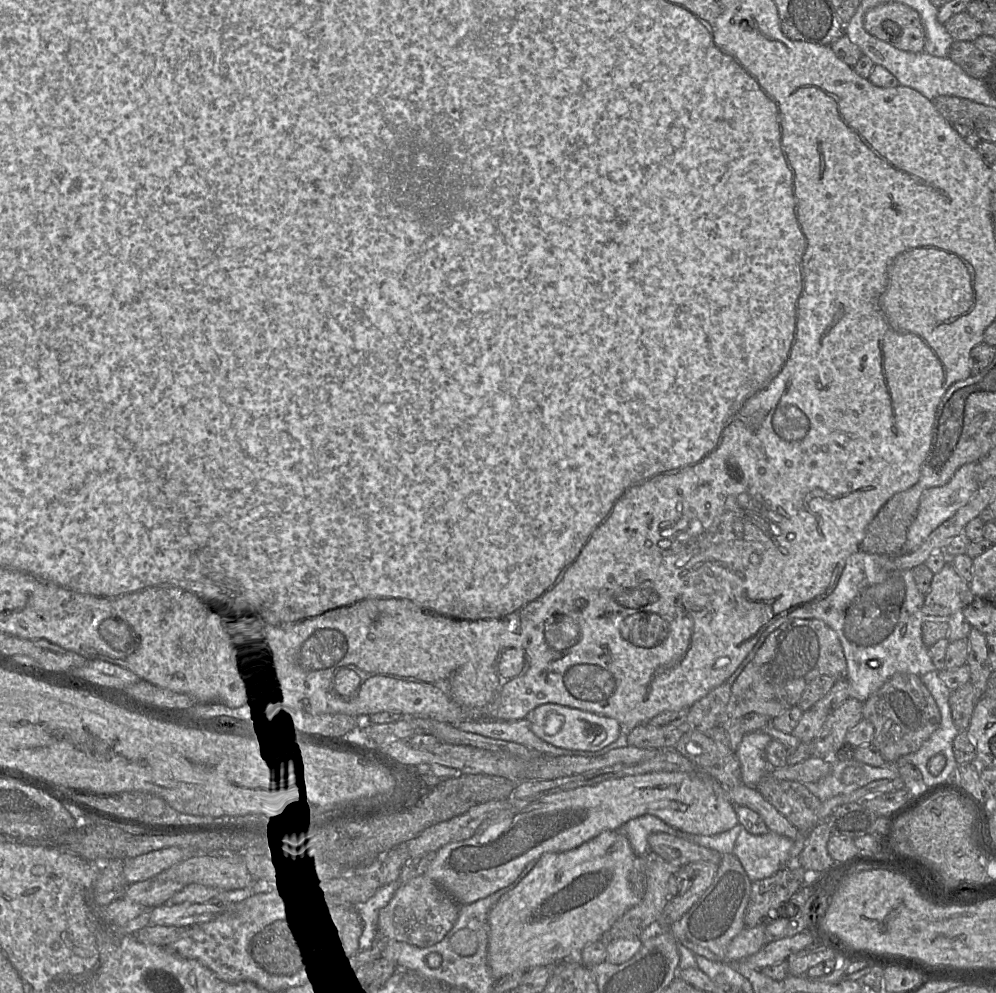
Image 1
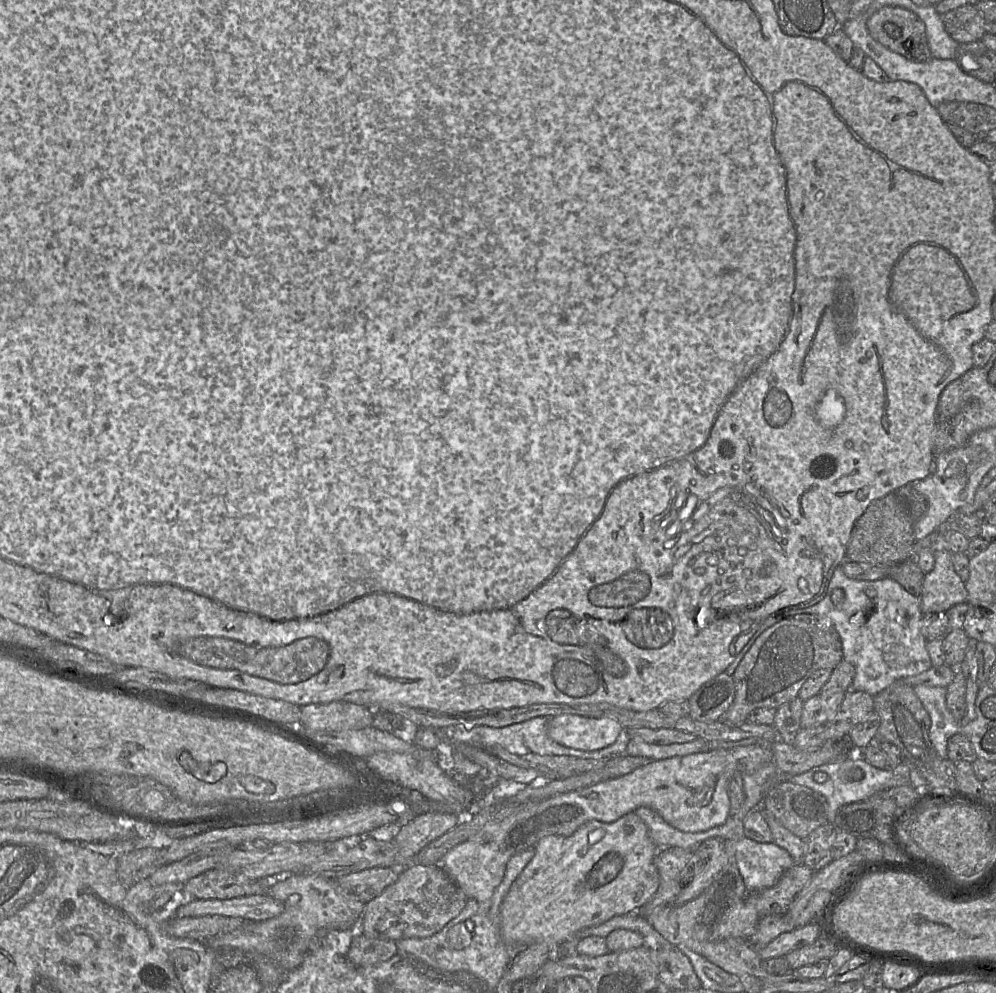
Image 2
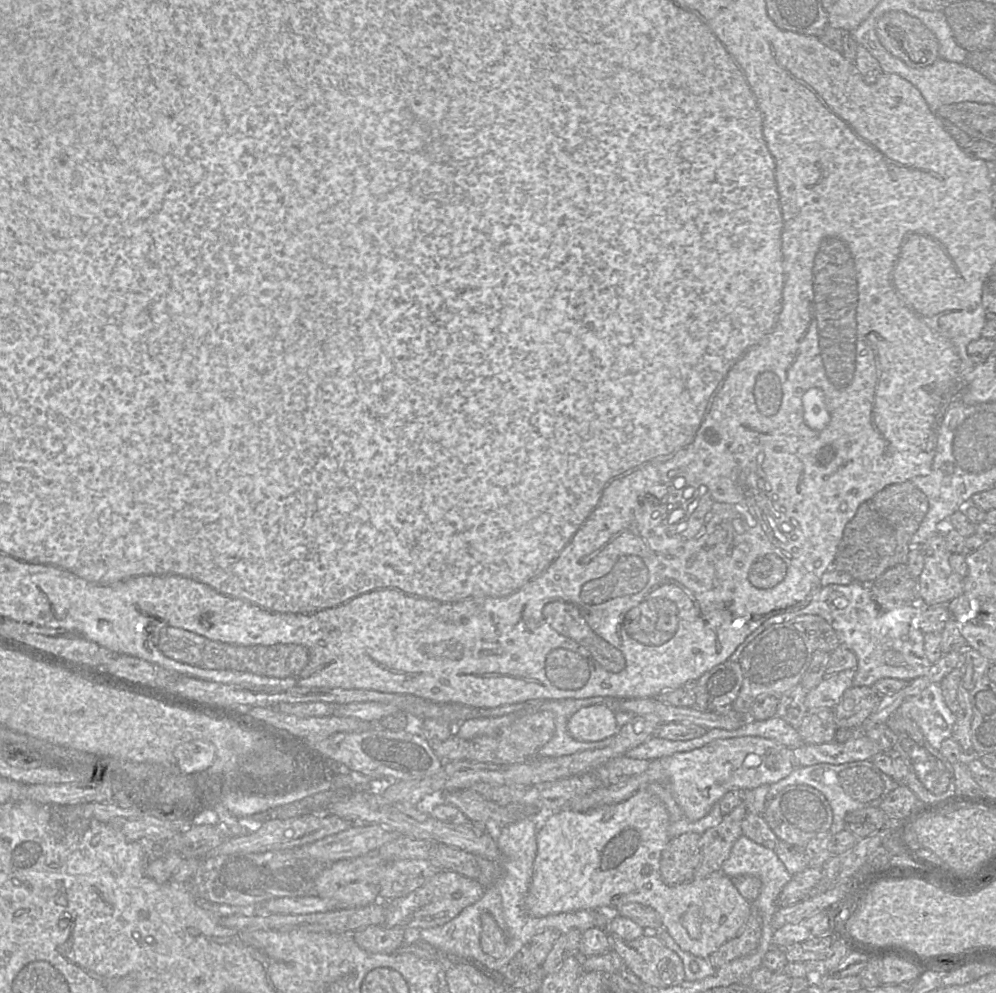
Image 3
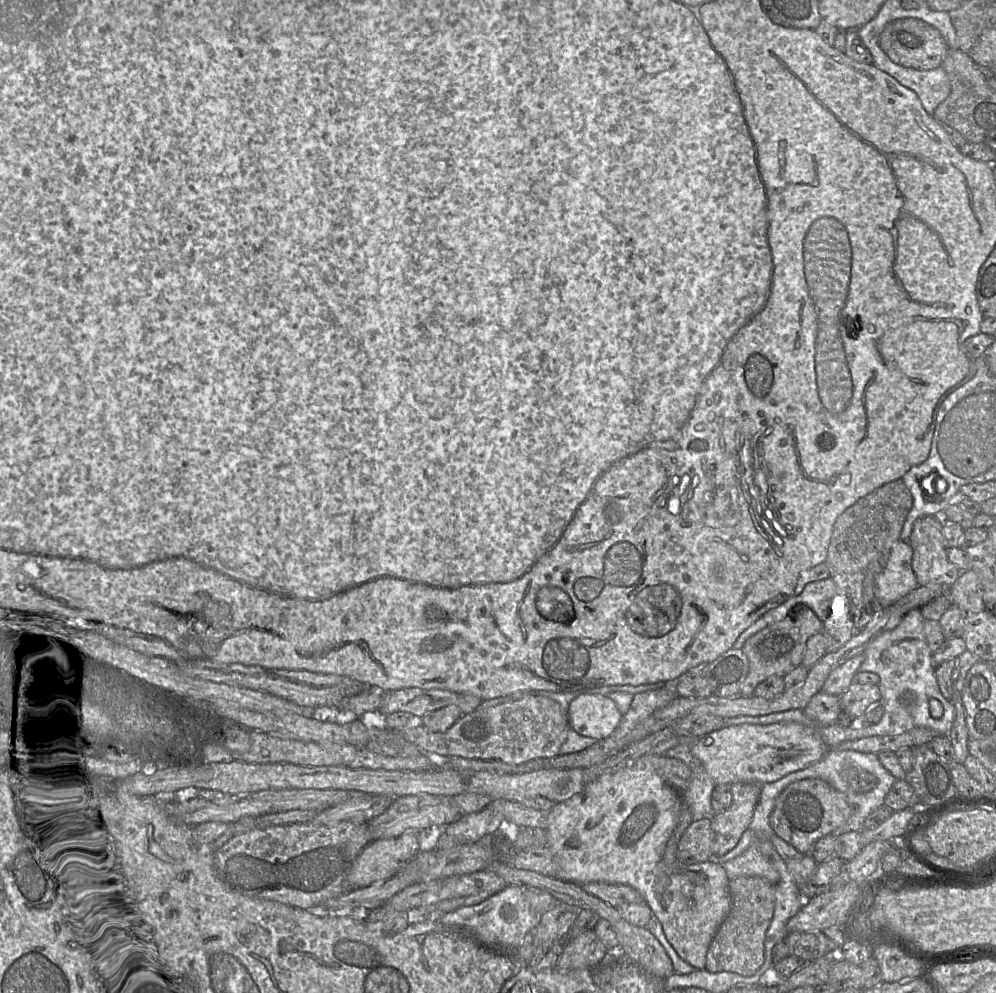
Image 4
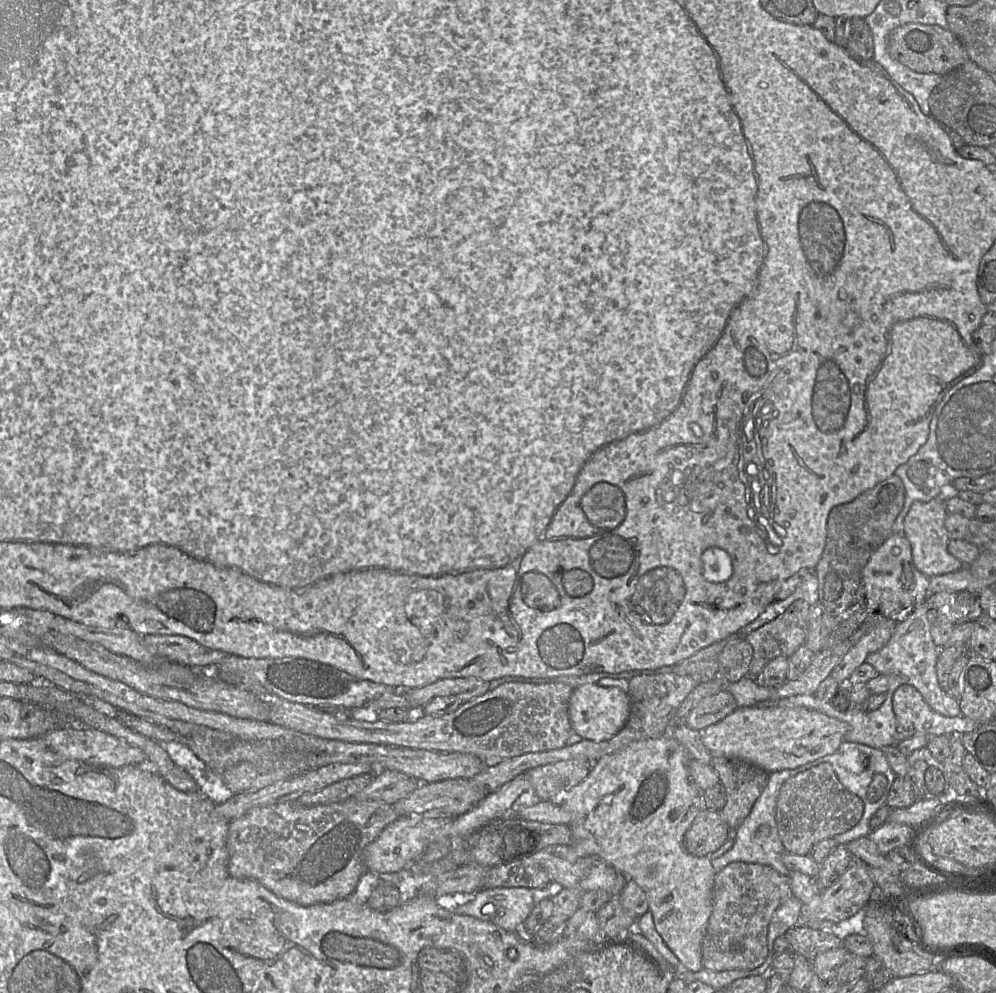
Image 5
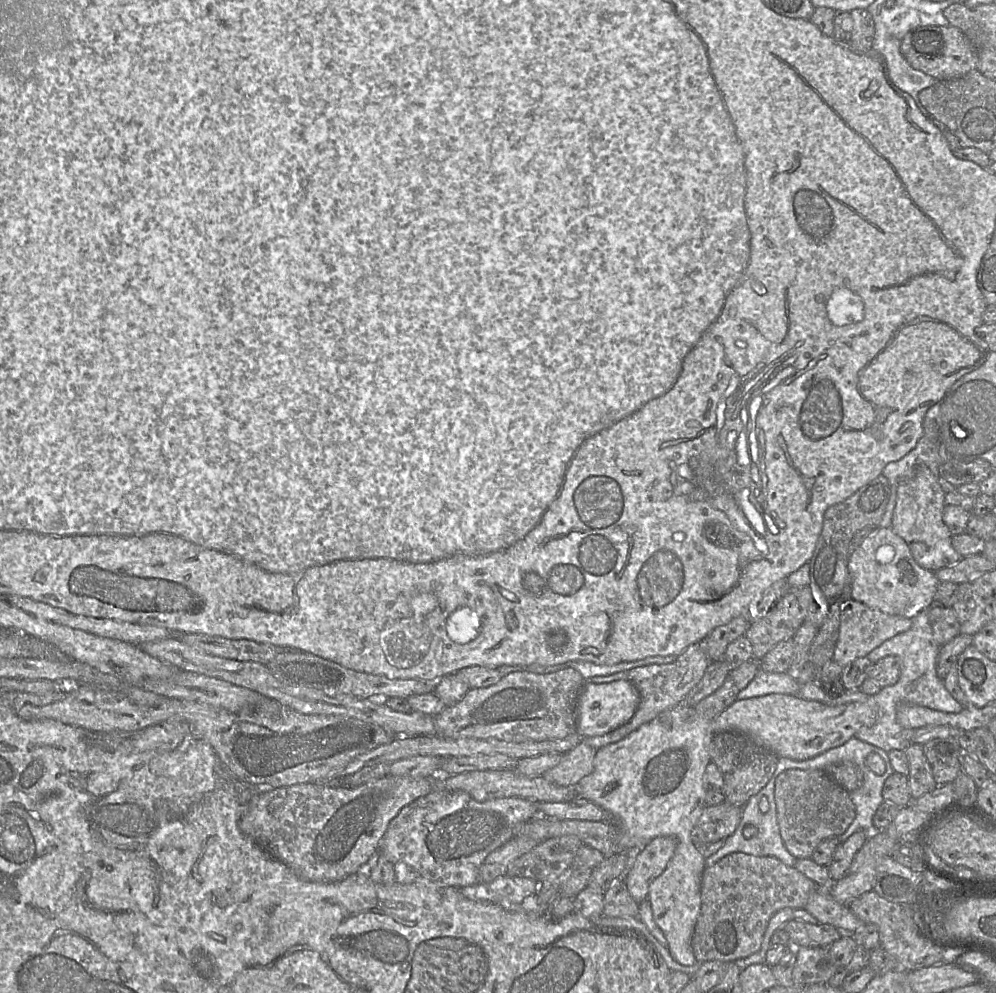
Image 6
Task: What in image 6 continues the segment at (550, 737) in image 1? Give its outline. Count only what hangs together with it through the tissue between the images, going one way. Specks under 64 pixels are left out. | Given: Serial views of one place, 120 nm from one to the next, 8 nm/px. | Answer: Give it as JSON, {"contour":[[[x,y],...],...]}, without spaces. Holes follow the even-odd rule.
{"contour":[[[629,680],[606,684],[585,682],[577,701],[577,732],[583,737],[600,736],[627,723],[634,715],[640,695]]]}

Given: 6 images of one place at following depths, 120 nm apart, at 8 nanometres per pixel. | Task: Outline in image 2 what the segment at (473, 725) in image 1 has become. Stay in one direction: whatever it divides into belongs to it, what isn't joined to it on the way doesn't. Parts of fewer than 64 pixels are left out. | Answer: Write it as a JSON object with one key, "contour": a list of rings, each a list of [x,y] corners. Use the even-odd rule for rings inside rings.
{"contour":[[[546,717],[531,718],[527,721],[512,724],[503,728],[492,728],[488,726],[477,726],[466,728],[464,726],[456,726],[448,730],[449,740],[453,745],[468,744],[485,751],[491,751],[492,747],[502,747],[512,754],[523,756],[526,754],[544,755],[564,755],[573,756],[580,759],[600,759],[603,757],[603,748],[595,751],[583,751],[562,746],[555,742],[548,735],[548,721]]]}

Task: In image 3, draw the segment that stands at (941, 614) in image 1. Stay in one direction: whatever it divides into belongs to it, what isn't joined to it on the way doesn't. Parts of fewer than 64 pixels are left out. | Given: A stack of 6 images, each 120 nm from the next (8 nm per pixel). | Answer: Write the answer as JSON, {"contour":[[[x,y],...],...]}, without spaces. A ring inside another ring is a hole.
{"contour":[[[941,532],[930,536],[920,548],[924,556],[924,568],[917,579],[919,602],[924,606],[947,605],[964,593],[964,577],[951,567],[949,558],[952,552]]]}

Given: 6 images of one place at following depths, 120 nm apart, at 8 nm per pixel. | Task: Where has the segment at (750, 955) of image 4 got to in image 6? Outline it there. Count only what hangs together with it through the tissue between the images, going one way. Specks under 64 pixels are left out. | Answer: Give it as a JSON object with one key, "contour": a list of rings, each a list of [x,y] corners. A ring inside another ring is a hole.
{"contour":[[[731,853],[706,867],[701,880],[701,908],[692,936],[696,961],[735,962],[758,952],[771,917],[781,909],[804,908],[819,886],[771,856]]]}

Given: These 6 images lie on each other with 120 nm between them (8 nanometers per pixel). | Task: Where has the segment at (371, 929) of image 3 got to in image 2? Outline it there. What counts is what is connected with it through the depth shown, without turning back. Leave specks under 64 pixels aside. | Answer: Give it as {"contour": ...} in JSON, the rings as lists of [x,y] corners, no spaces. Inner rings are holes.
{"contour":[[[361,934],[352,938],[346,957],[355,966],[368,967],[388,961],[397,952],[395,941],[370,938]]]}

